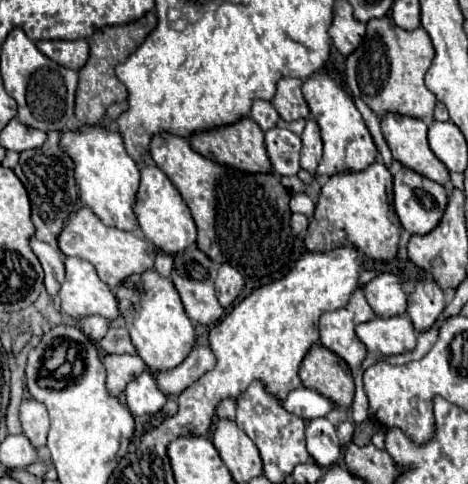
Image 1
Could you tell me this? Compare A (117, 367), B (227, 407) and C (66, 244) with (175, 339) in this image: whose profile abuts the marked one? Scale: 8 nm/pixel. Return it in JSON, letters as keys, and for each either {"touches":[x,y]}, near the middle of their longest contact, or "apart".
{"A":{"touches":[142,360]},"B":"apart","C":{"touches":[133,274]}}

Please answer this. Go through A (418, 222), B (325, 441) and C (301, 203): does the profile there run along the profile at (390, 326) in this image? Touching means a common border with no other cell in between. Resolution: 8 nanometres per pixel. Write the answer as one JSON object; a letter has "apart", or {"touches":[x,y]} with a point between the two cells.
{"A":"apart","B":"apart","C":"apart"}

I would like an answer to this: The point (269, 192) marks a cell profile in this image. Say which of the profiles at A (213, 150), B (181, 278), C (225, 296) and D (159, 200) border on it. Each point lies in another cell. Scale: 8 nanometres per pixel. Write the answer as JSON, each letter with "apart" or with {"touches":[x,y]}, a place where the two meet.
{"A":{"touches":[222,164]},"B":{"touches":[207,254]},"C":{"touches":[236,269]},"D":{"touches":[181,196]}}

